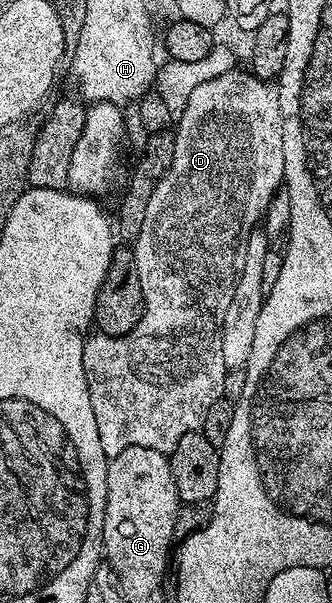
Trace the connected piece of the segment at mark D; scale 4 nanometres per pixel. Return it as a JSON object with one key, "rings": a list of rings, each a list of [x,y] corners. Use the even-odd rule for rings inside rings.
{"rings":[[[237,72],[217,74],[208,82],[195,87],[188,97],[188,102],[185,103],[183,112],[178,114],[179,126],[173,129],[171,165],[160,178],[153,195],[149,195],[149,207],[145,207],[145,223],[141,223],[142,236],[138,238],[134,246],[136,258],[147,257],[148,263],[155,265],[156,271],[159,272],[156,277],[146,278],[143,317],[137,323],[137,327],[133,327],[133,331],[125,335],[111,337],[108,333],[95,331],[83,342],[83,366],[87,376],[89,399],[93,407],[93,419],[97,419],[97,435],[101,439],[103,454],[109,459],[121,455],[121,451],[129,447],[149,447],[153,451],[170,455],[177,447],[177,443],[181,443],[181,435],[202,430],[205,423],[205,411],[209,411],[209,407],[213,407],[215,400],[223,396],[223,380],[228,367],[225,359],[221,359],[219,331],[223,327],[225,307],[229,307],[229,299],[235,290],[243,254],[247,247],[247,238],[266,217],[269,203],[274,199],[275,194],[280,192],[283,185],[283,172],[285,171],[285,155],[281,143],[283,116],[279,106],[278,88],[270,80],[255,76],[254,72]]]}

